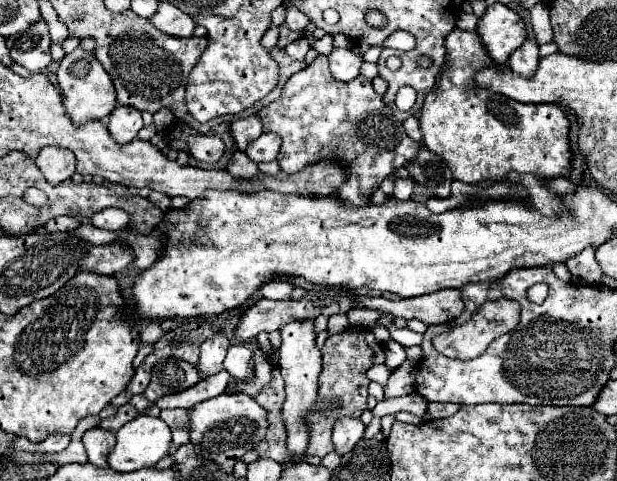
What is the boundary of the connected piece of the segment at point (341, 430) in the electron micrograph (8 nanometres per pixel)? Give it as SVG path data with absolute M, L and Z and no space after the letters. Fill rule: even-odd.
M341 417L335 427L333 427L333 443L335 443L335 451L339 455L349 453L355 443L363 437L365 433L365 425L361 419L355 417Z

